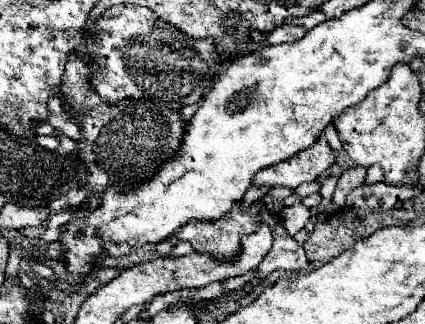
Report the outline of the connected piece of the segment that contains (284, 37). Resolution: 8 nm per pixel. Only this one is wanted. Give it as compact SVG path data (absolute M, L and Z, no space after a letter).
M278 25L274 31L264 33L264 39L268 45L280 45L280 43L294 43L306 35L306 29L294 27L294 25Z

